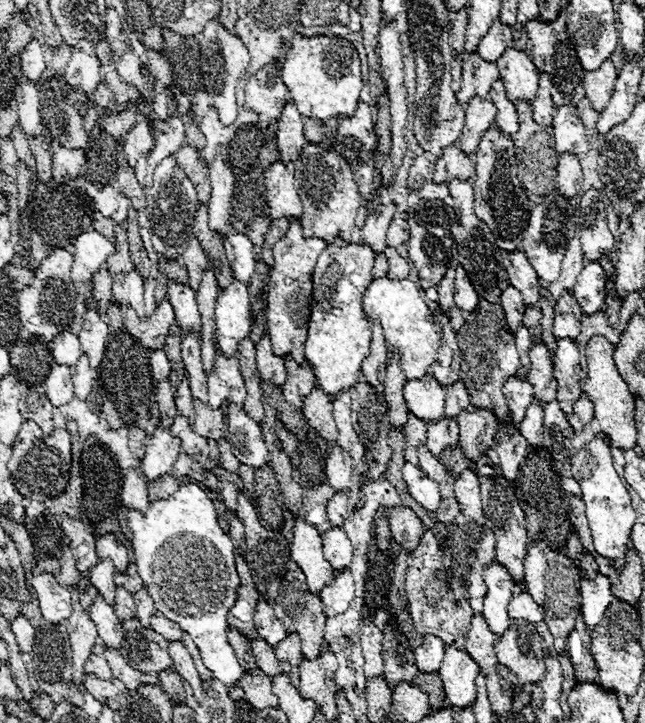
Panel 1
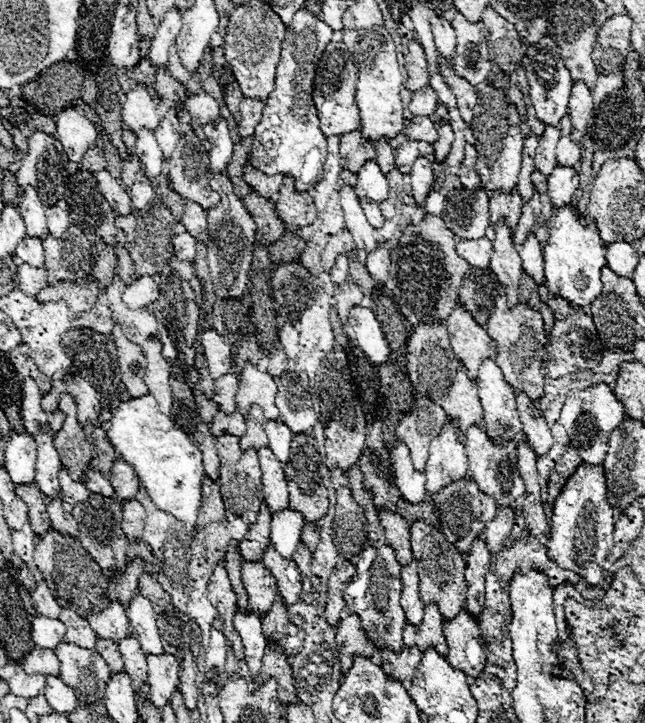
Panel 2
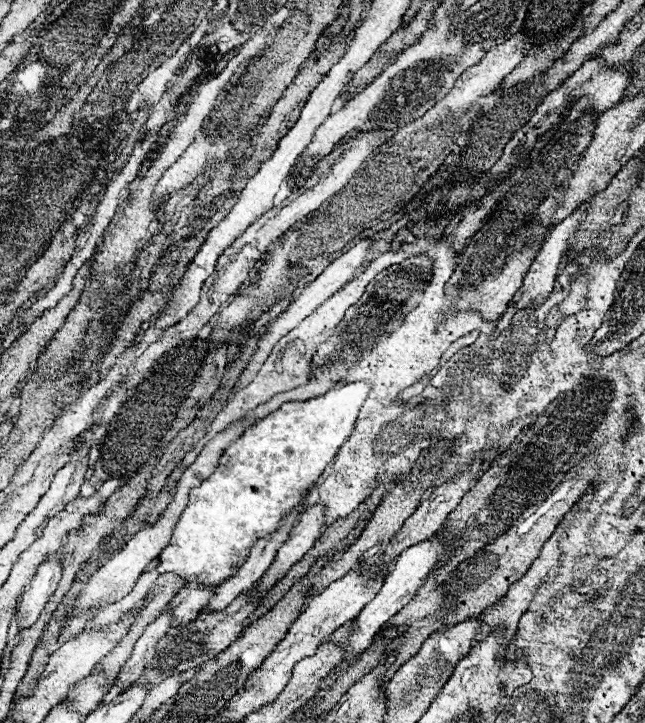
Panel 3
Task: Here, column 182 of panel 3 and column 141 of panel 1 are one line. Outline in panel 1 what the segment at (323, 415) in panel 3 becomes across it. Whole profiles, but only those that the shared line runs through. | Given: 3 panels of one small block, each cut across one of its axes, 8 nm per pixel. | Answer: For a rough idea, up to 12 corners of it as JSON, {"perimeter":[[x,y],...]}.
{"perimeter":[[208,494],[130,508],[132,562],[158,612],[224,686],[240,578]]}

